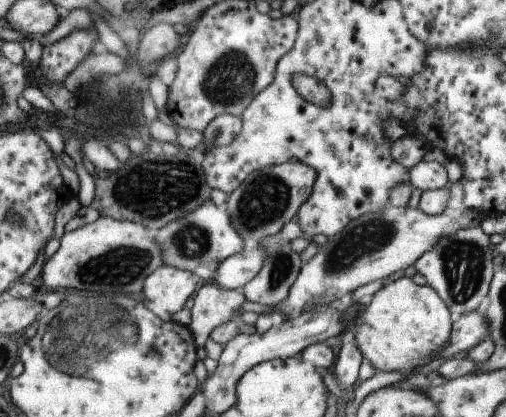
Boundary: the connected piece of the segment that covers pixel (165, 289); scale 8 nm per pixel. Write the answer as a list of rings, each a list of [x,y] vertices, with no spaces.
[[[173,265],[158,267],[143,283],[141,299],[157,303],[167,313],[177,313],[183,309],[187,299],[195,293],[198,278]]]

